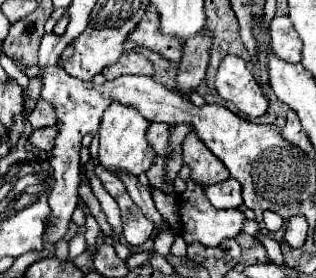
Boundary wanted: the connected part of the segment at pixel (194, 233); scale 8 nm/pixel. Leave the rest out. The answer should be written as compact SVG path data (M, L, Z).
M193 179L187 181L187 189L179 199L179 217L181 217L181 237L187 243L199 241L209 247L215 247L225 239L235 239L245 223L245 215L239 209L215 209L205 197L203 187L197 185Z

